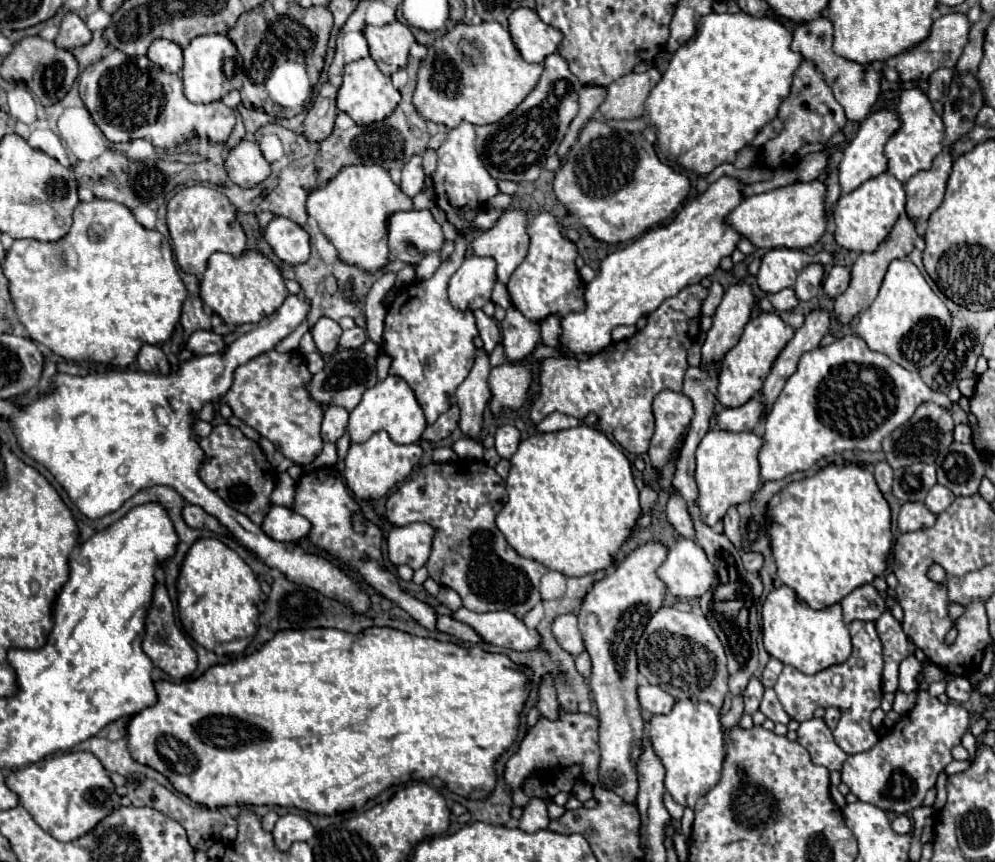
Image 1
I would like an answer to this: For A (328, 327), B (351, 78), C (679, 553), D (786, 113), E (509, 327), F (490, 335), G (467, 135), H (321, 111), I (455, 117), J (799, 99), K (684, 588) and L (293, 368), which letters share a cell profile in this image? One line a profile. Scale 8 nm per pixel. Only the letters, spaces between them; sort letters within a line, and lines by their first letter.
A
B
C K
D J
E
F
G
H
I
L

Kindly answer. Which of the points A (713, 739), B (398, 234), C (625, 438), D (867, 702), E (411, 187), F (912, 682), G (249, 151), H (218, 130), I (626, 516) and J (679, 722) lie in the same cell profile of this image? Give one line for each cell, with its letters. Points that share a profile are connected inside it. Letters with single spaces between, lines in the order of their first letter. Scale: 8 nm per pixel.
A J
B
C
D
E
F
G
H
I

